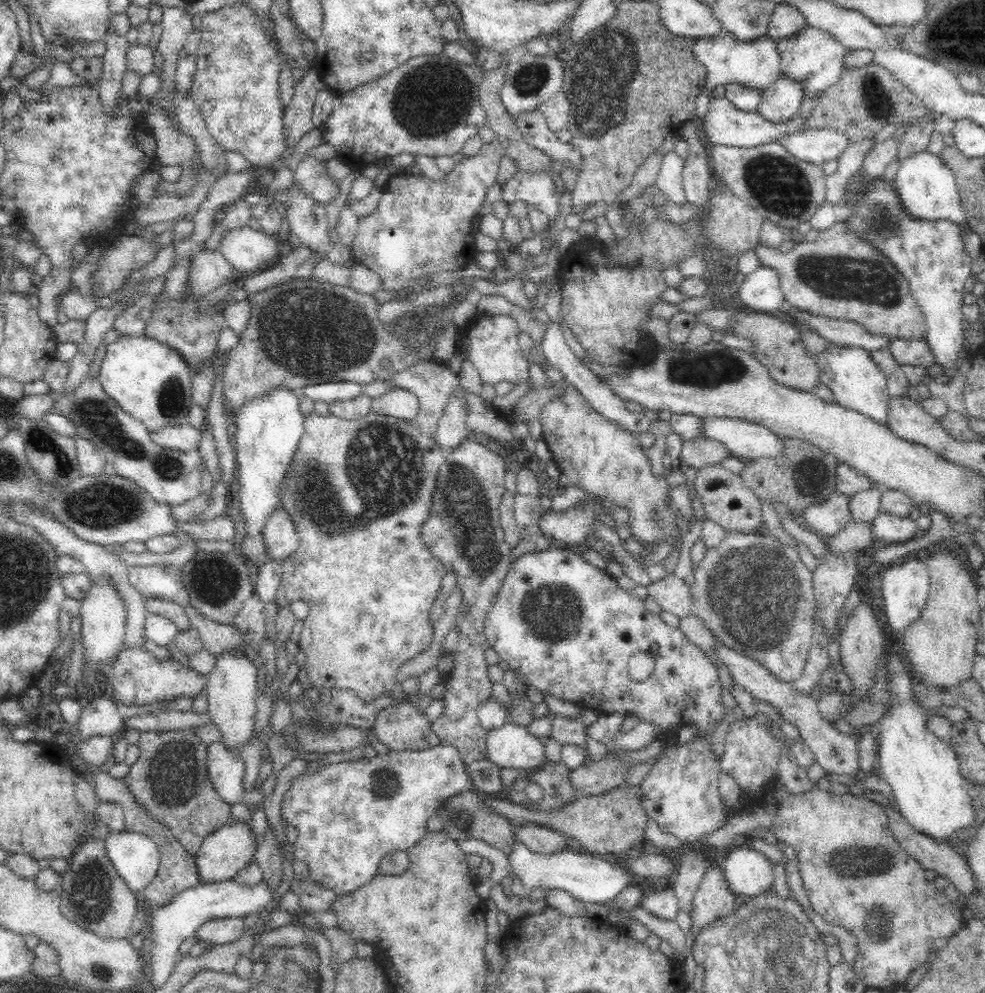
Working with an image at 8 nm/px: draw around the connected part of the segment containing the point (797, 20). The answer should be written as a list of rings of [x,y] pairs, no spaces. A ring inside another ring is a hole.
[[[778,4],[767,36],[779,43],[781,40],[802,34],[808,28],[808,18],[798,8]]]

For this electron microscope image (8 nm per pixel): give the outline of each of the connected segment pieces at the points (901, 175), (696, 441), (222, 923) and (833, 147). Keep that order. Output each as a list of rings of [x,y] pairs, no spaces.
[[[926,151],[915,154],[899,164],[892,179],[896,197],[900,201],[900,209],[904,215],[917,221],[947,220],[964,223],[964,211],[960,206],[960,197],[952,171],[934,156]]]
[[[680,436],[680,441],[682,441],[681,458],[683,465],[692,467],[696,471],[706,466],[719,465],[722,460],[732,456],[722,443],[705,439],[702,436],[692,438]]]
[[[214,918],[198,926],[195,937],[212,945],[235,943],[243,934],[244,918]]]
[[[803,130],[780,137],[778,143],[788,151],[788,154],[796,157],[799,161],[821,167],[829,160],[839,158],[842,152],[849,146],[846,138],[834,130]]]

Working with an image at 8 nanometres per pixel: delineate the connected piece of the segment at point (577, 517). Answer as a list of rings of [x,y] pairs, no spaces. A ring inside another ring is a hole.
[[[574,387],[561,399],[543,406],[536,418],[542,425],[542,439],[561,473],[590,496],[567,510],[544,513],[537,525],[540,535],[550,537],[555,545],[574,547],[590,536],[596,537],[596,526],[603,523],[606,515],[626,510],[631,538],[643,548],[653,550],[662,542],[682,546],[680,523],[684,523],[684,518],[670,496],[672,485],[666,475],[656,476],[652,472],[637,434],[600,414]]]

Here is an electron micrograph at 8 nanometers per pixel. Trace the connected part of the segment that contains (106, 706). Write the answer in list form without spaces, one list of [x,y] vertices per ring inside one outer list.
[[[96,696],[81,710],[76,727],[81,738],[87,740],[92,736],[116,734],[124,726],[124,721],[114,698]]]

